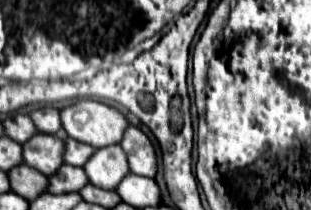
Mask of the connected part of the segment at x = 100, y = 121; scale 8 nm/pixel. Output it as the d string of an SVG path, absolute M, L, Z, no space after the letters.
M83 98L61 110L61 126L73 140L103 148L121 142L121 130L125 130L129 122L119 110Z

